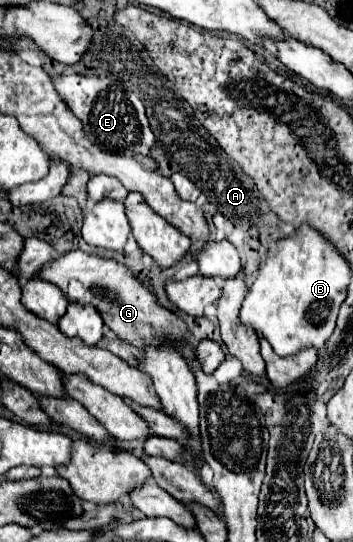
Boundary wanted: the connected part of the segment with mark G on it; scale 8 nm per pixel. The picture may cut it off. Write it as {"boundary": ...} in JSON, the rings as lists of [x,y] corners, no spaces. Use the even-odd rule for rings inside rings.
{"boundary":[[[71,250],[67,254],[61,254],[47,262],[35,278],[53,282],[59,286],[59,290],[69,298],[69,302],[79,304],[91,304],[101,314],[103,322],[117,332],[119,338],[123,338],[131,346],[145,346],[145,344],[157,344],[157,338],[171,338],[175,346],[181,348],[181,334],[185,332],[183,320],[179,320],[175,314],[165,310],[155,294],[143,286],[123,264],[99,258],[95,254],[85,254],[81,250]]]}

